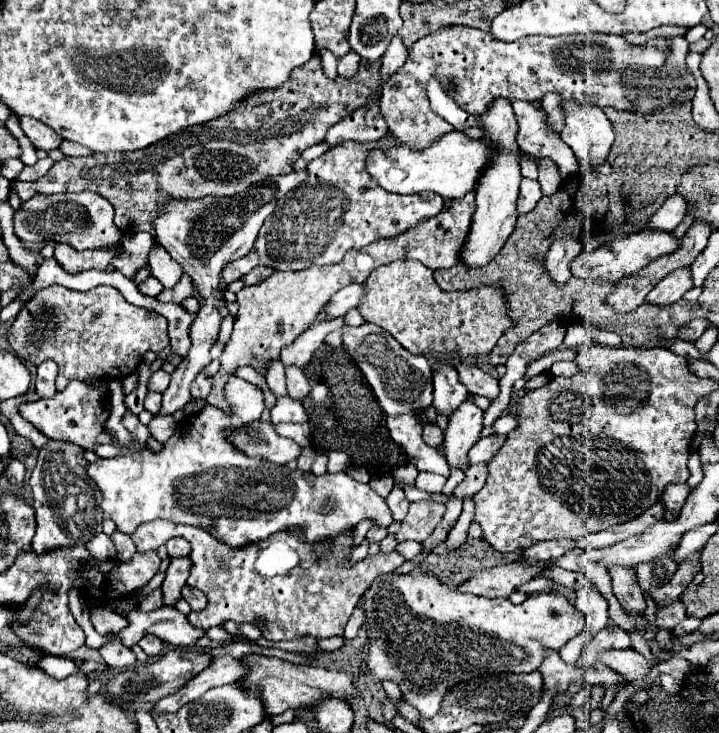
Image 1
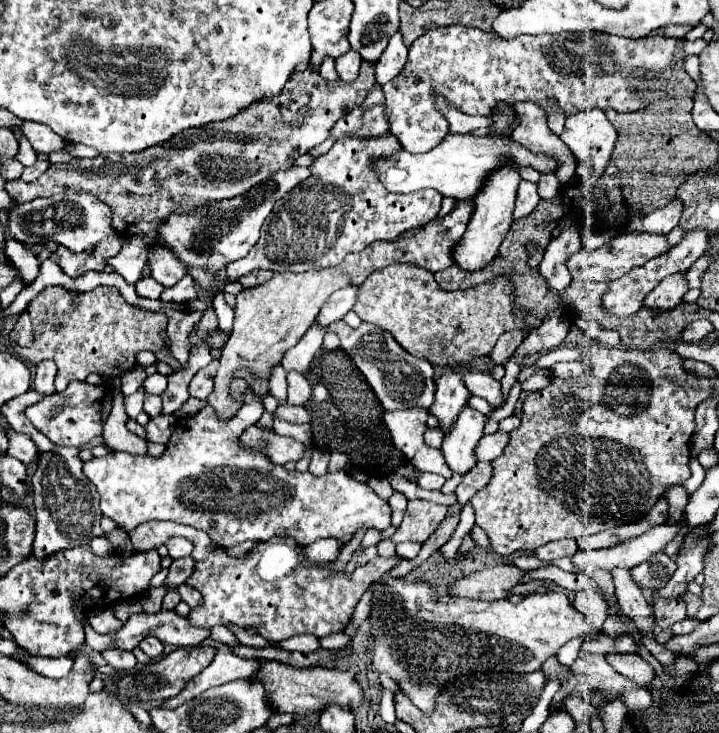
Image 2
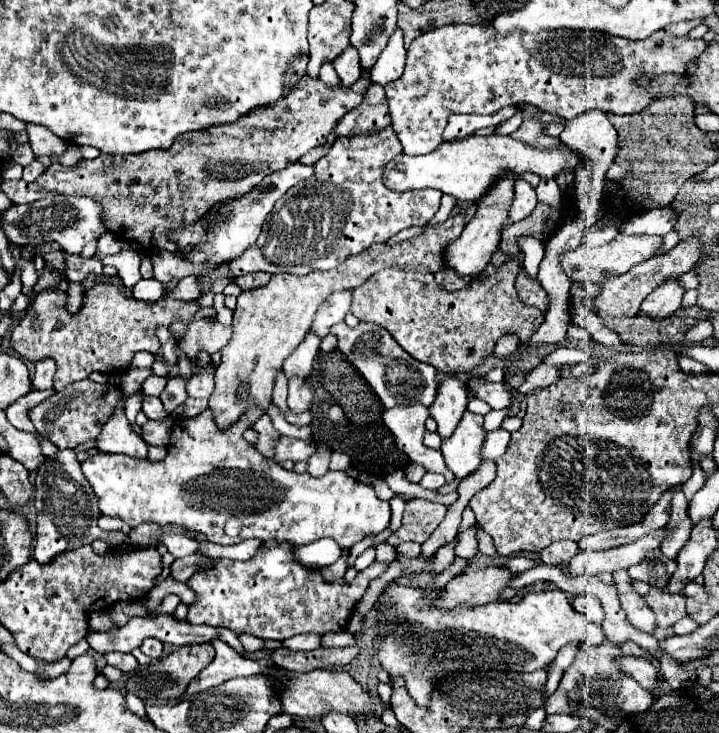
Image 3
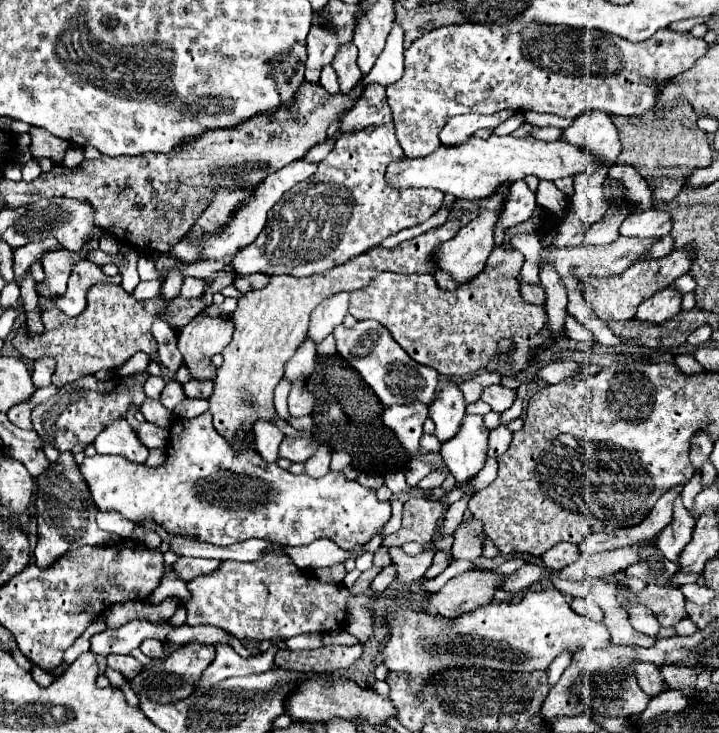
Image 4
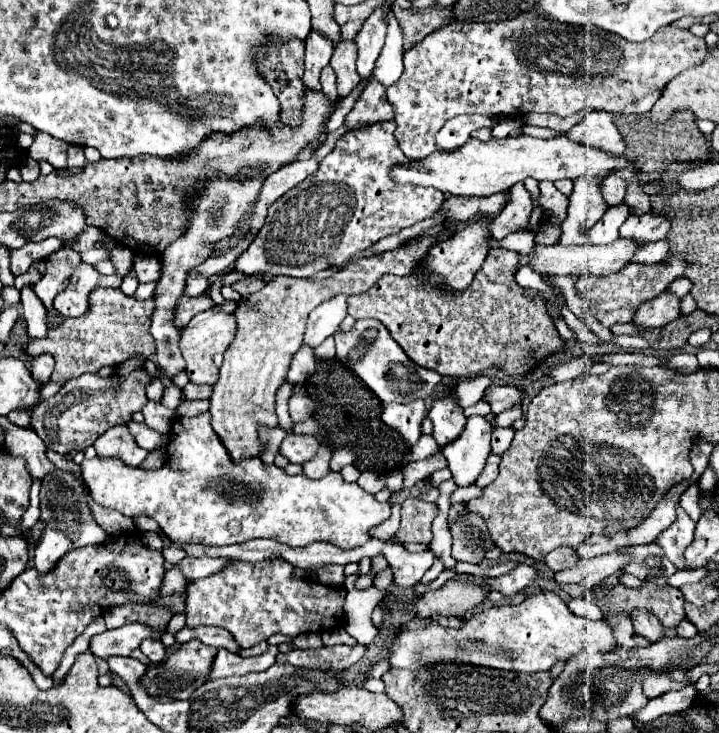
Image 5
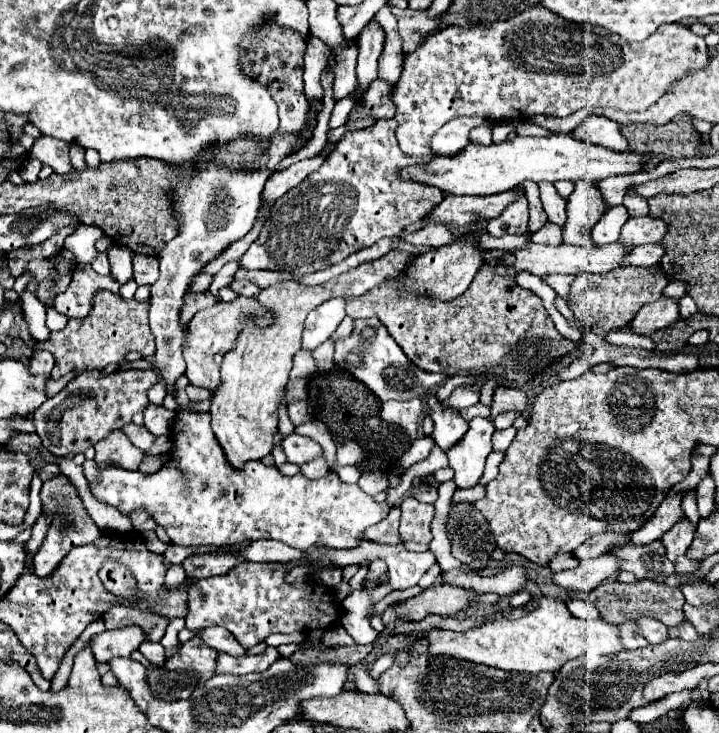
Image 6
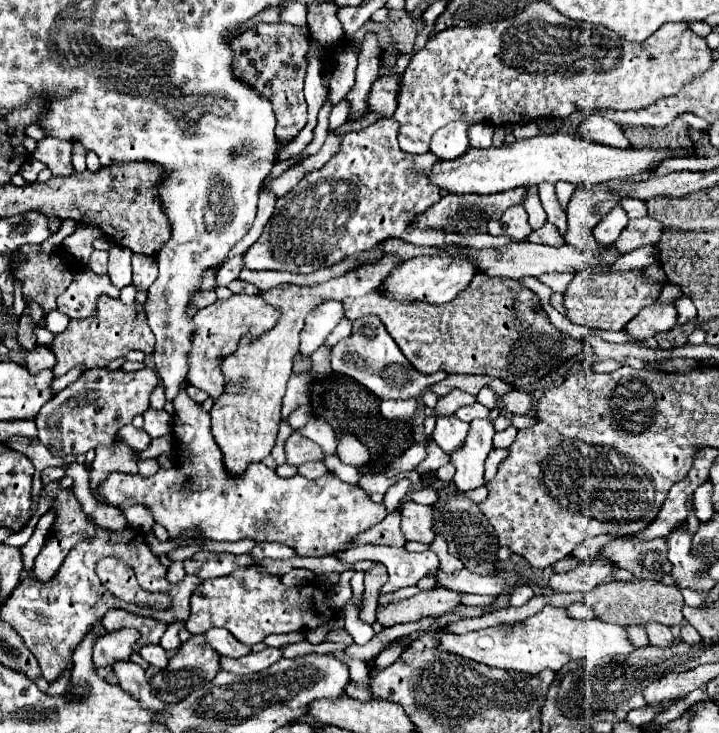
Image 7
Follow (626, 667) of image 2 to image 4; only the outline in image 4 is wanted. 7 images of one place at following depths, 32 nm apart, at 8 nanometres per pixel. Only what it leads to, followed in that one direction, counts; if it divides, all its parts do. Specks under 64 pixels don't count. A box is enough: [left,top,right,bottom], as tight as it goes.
[632,662,670,698]

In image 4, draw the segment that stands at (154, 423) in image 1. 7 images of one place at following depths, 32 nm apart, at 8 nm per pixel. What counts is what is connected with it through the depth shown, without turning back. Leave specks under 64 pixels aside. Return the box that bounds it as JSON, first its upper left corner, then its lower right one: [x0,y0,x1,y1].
[128,410,168,450]

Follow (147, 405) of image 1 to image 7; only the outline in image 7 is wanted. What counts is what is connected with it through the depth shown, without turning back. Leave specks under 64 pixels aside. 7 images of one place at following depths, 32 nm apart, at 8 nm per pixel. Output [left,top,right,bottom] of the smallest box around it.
[144,408,172,438]

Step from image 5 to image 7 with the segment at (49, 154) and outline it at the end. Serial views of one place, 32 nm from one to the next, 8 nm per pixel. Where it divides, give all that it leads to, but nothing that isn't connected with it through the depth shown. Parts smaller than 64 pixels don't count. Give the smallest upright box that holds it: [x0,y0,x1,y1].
[32,136,72,176]

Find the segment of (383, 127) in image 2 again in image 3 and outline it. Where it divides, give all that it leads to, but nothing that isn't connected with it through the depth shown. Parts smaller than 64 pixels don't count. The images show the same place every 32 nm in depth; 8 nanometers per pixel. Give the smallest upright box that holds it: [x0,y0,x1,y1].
[336,84,390,136]

